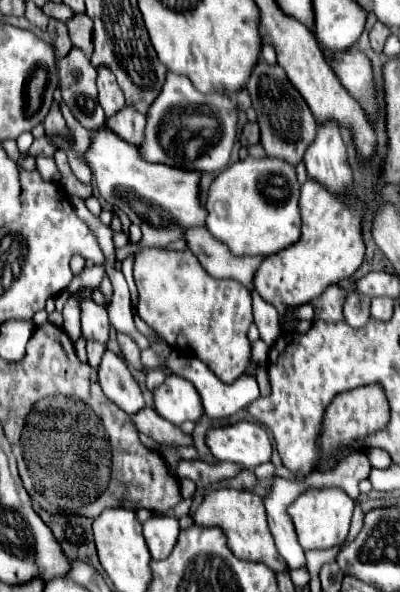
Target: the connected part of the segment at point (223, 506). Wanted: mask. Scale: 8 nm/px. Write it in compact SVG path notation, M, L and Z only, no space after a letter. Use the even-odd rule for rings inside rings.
M233 488L211 490L203 498L203 502L195 510L195 514L191 514L191 518L195 520L197 526L217 526L217 528L221 528L223 534L227 536L229 550L237 558L251 560L251 562L263 562L275 572L289 570L285 566L285 562L281 562L281 556L277 554L277 548L273 544L273 536L271 536L271 530L267 526L267 514L265 514L265 506L263 506L261 496L257 496L253 492L245 492L245 490L233 490Z

